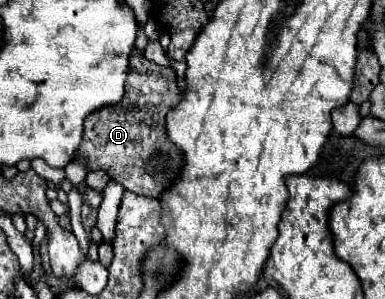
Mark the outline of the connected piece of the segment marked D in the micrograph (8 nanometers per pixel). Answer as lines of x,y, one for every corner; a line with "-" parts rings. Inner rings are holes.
137,47
131,51
131,61
121,103
101,107
99,111
87,115
79,153
87,155
89,169
105,169
109,177
121,183
127,191
145,197
159,197
163,189
175,183
179,171
183,169
183,151
167,139
165,129
167,111
175,107
181,91
177,87
175,71
145,59

